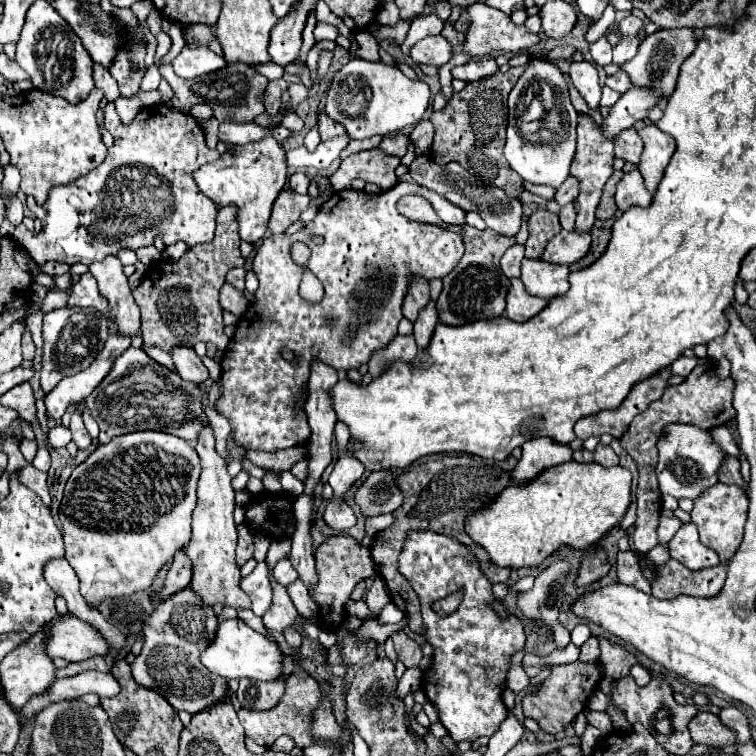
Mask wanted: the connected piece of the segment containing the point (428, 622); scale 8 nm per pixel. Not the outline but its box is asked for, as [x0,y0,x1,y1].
[400,530,524,742]

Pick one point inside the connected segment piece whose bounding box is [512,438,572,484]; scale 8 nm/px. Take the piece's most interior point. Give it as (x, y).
(540, 453)

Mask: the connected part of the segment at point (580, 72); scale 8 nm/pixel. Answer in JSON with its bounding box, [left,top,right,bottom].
[568,60,602,110]

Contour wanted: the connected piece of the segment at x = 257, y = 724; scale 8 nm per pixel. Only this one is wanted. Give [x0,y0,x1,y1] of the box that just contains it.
[240,666,320,748]

